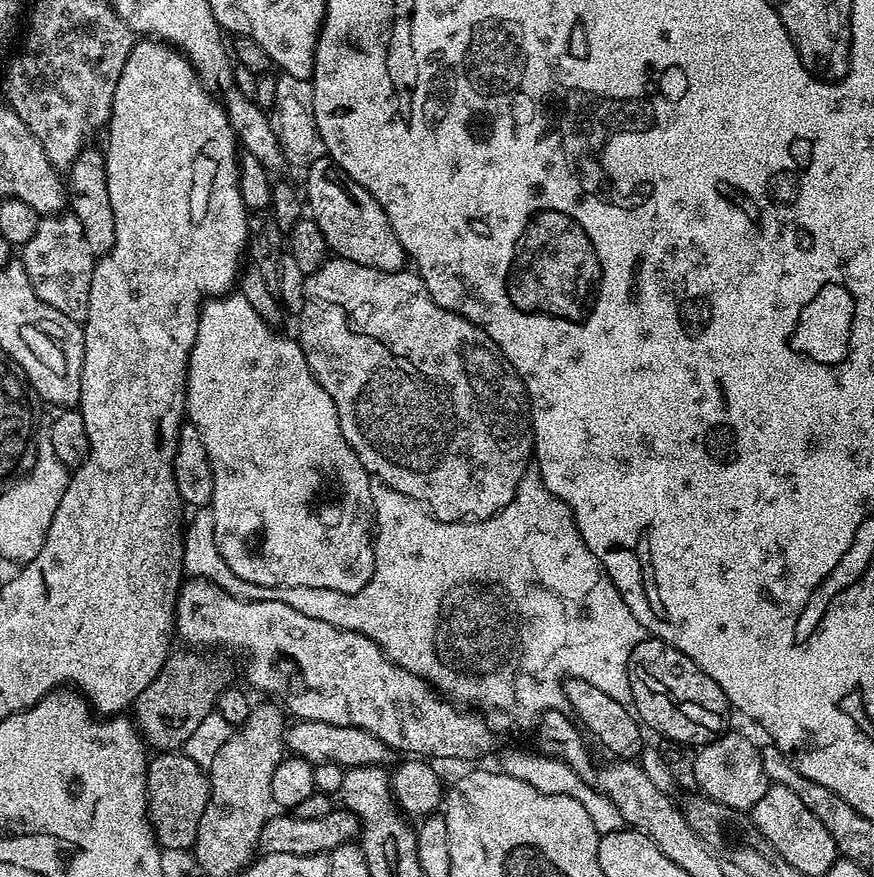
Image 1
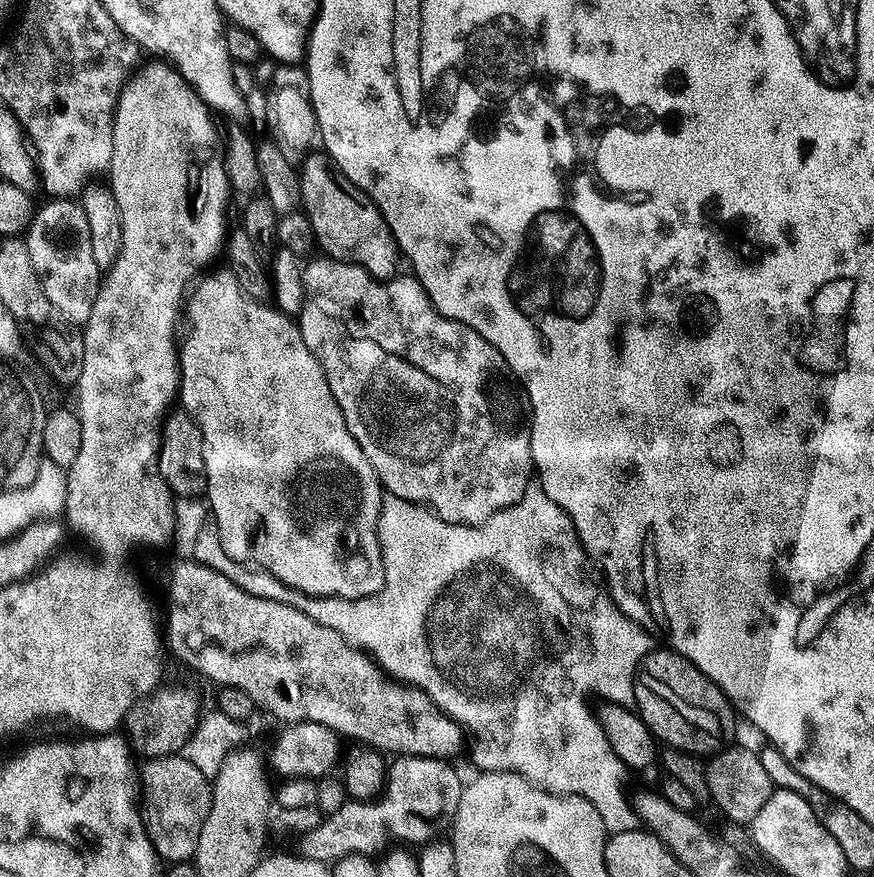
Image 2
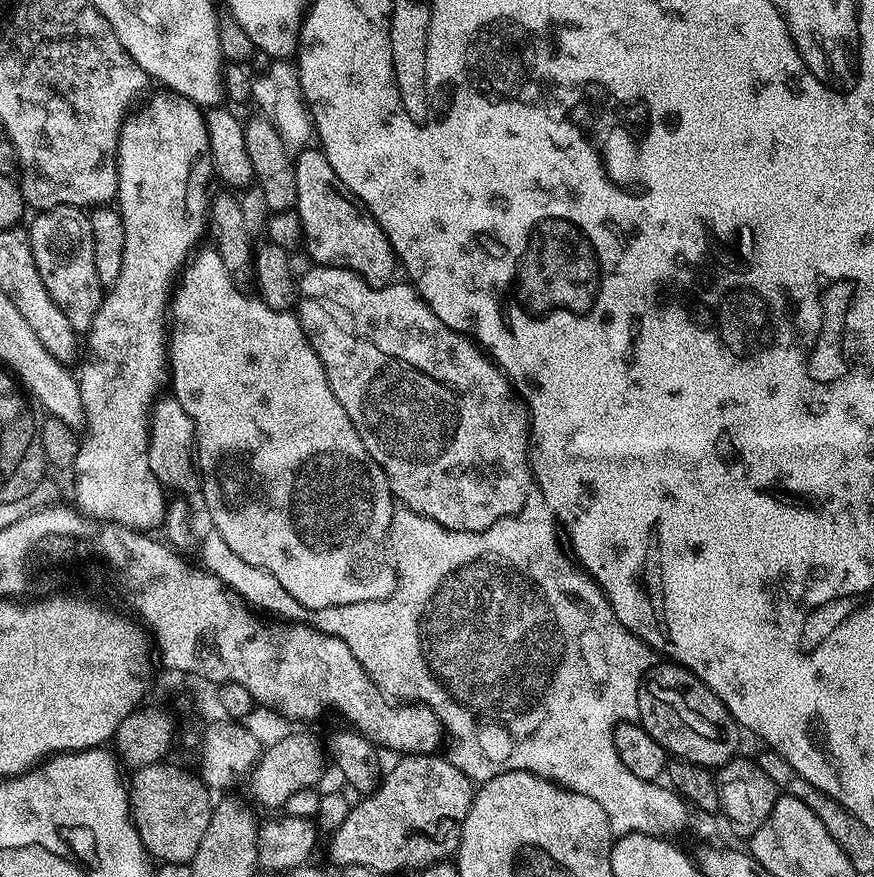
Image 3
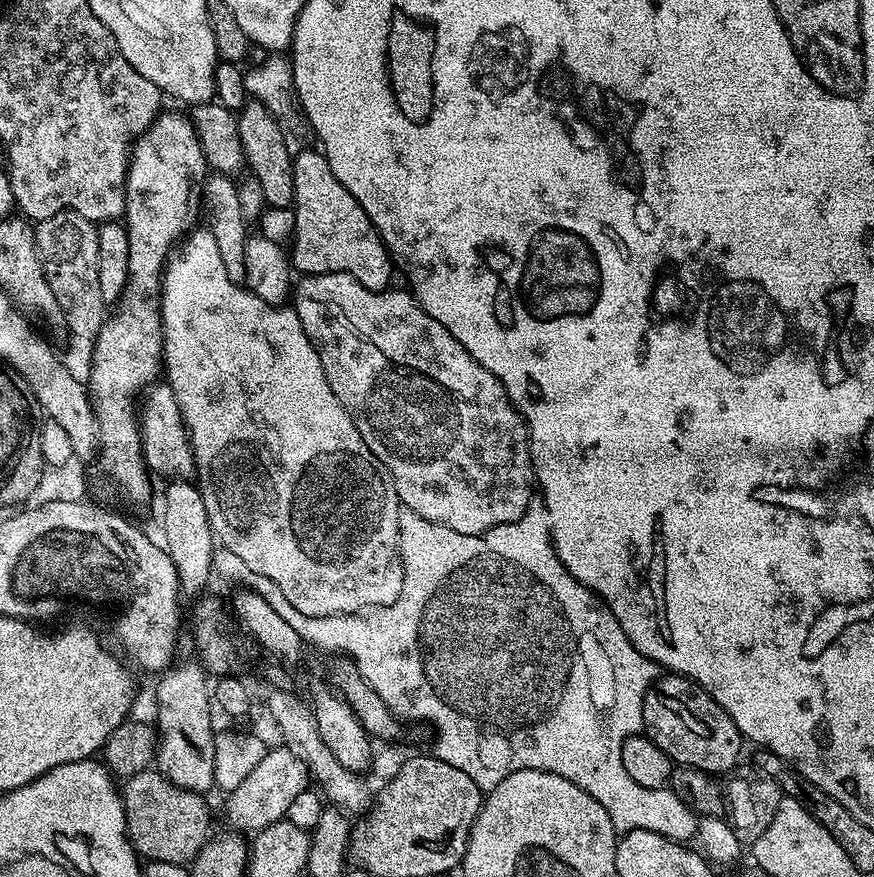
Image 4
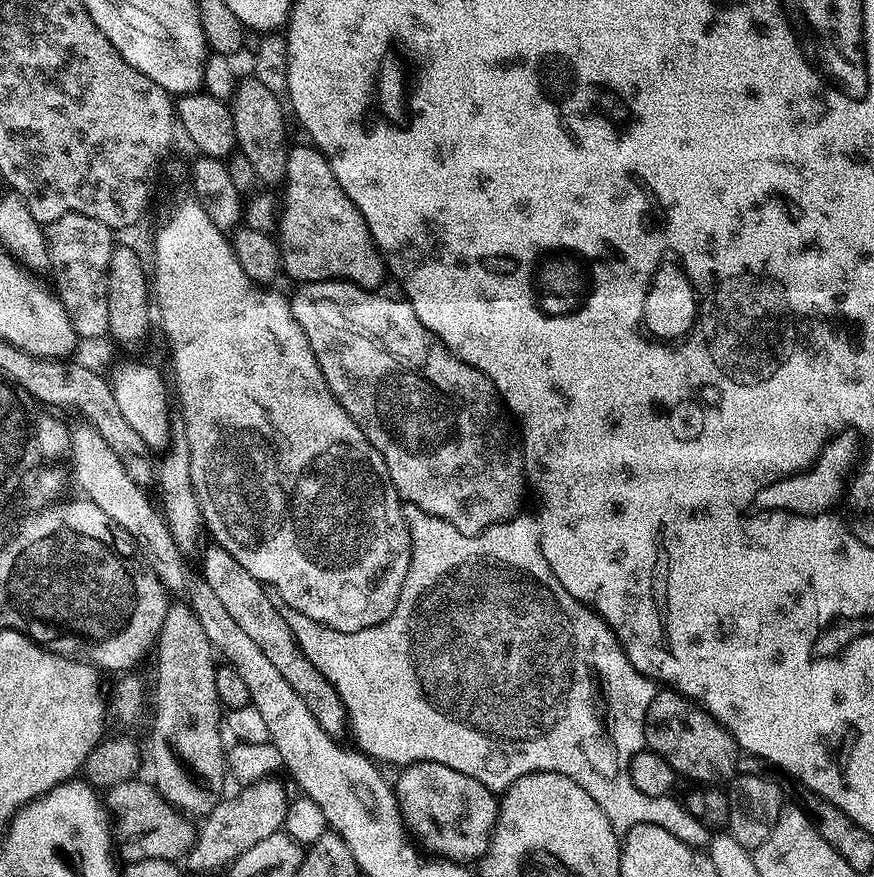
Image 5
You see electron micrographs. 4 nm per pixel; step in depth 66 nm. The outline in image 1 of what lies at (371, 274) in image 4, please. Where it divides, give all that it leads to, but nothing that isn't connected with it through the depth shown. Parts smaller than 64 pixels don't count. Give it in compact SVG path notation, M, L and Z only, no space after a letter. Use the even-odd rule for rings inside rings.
M327 154L318 158L318 162L309 164L306 175L308 177L304 180L302 196L306 201L307 211L308 208L312 211L309 212L310 218L316 223L318 230L322 230L322 238L326 238L326 246L333 257L358 262L358 266L370 266L383 272L398 272L405 267L406 253L402 242L398 242L398 234L390 226L382 206L373 198L370 190L358 186L358 182L347 176Z

